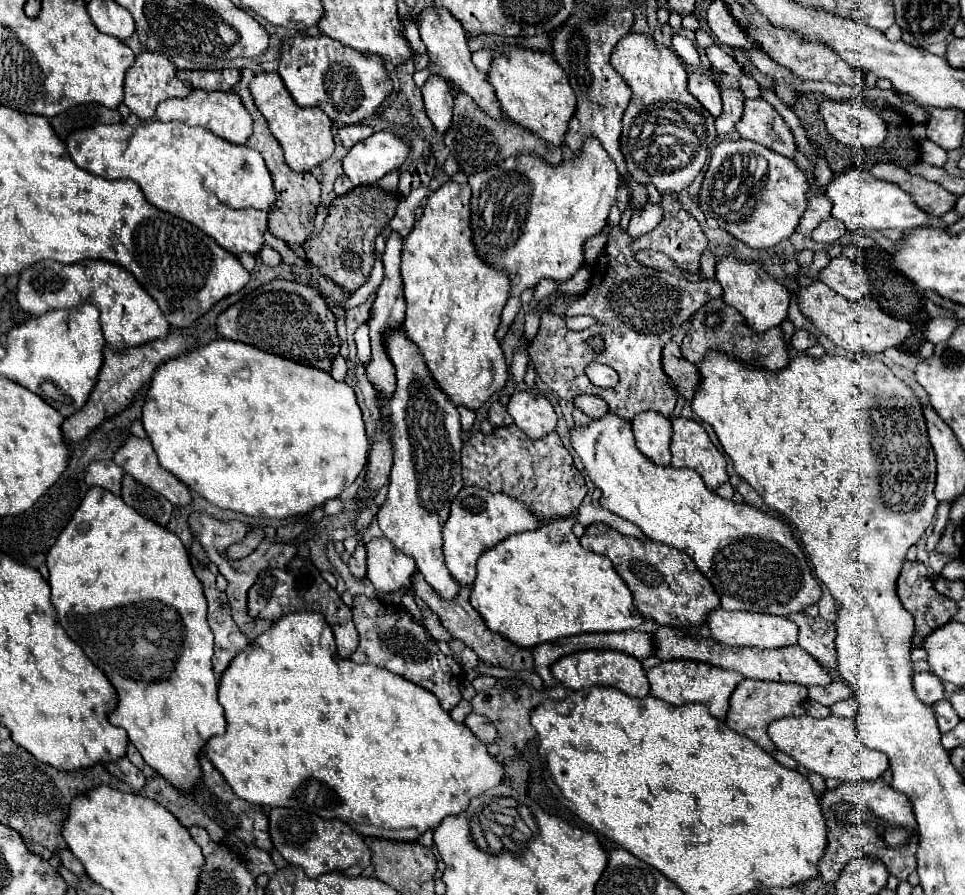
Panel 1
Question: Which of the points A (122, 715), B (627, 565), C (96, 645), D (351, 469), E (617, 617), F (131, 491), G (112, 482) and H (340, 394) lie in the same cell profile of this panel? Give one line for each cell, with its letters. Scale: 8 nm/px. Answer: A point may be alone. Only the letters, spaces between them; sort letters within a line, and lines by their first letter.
A C
B
D H
E
F
G

